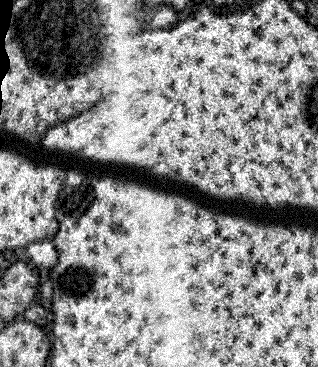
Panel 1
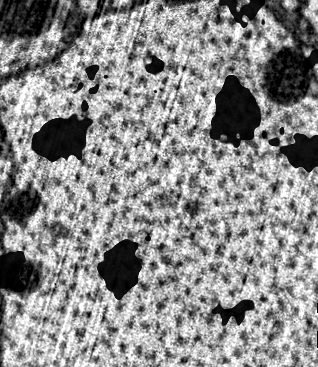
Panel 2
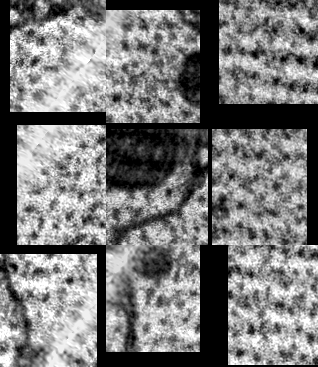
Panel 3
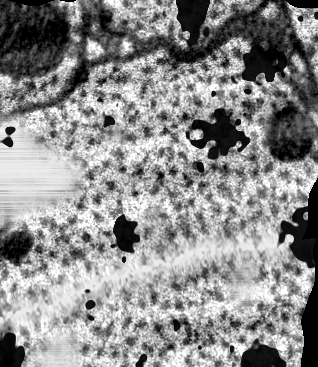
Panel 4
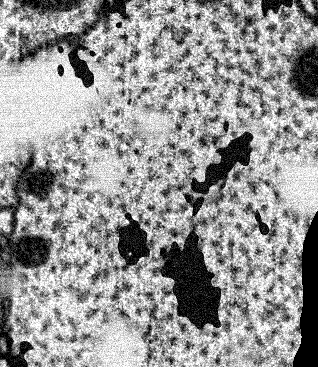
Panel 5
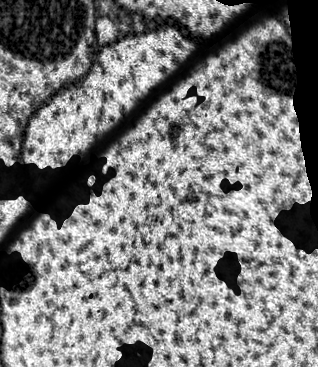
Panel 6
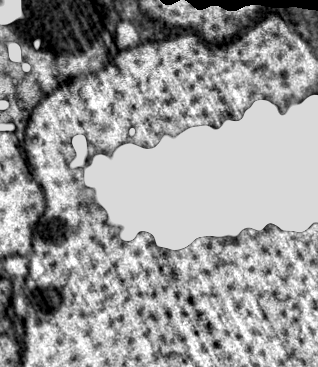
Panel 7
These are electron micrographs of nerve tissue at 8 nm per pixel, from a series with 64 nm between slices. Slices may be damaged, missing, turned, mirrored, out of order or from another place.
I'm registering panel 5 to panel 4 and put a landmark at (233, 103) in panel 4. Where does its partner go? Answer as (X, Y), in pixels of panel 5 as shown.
(255, 40)

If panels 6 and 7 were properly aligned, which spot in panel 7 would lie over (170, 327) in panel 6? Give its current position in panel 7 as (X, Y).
(193, 357)

